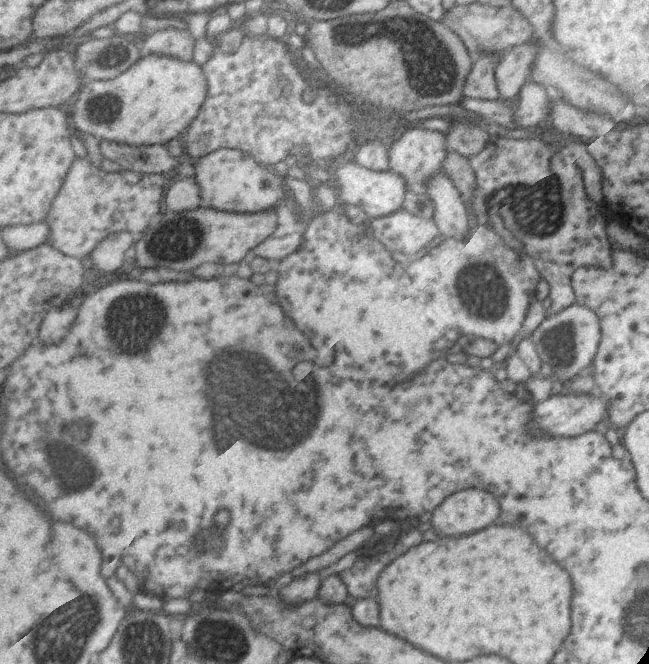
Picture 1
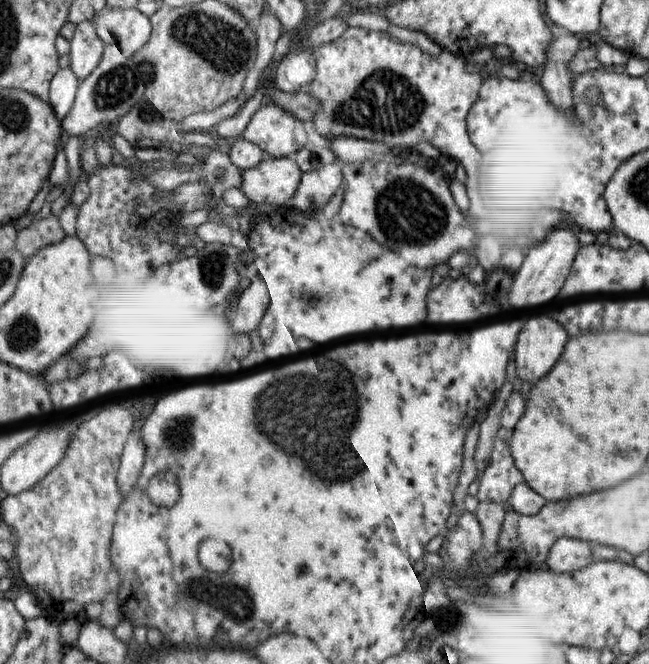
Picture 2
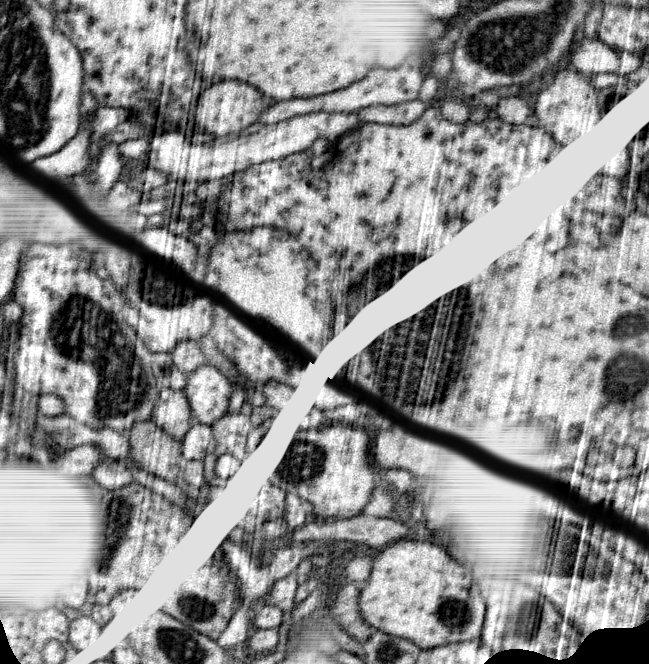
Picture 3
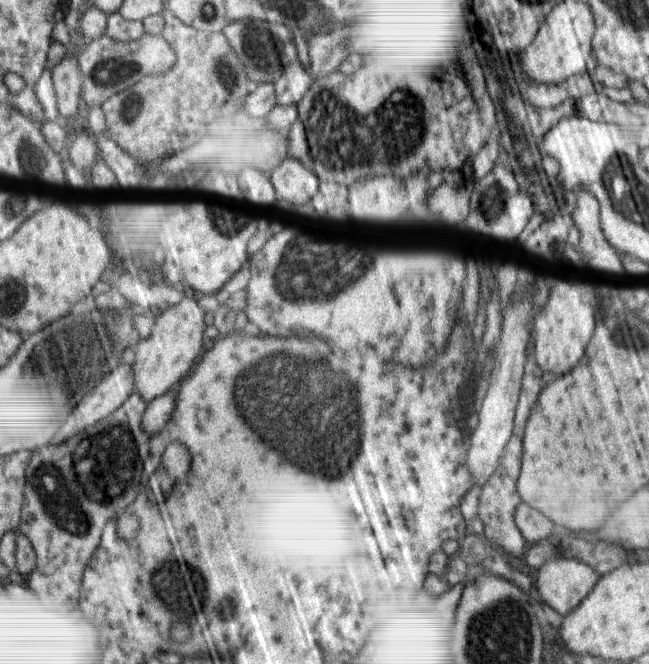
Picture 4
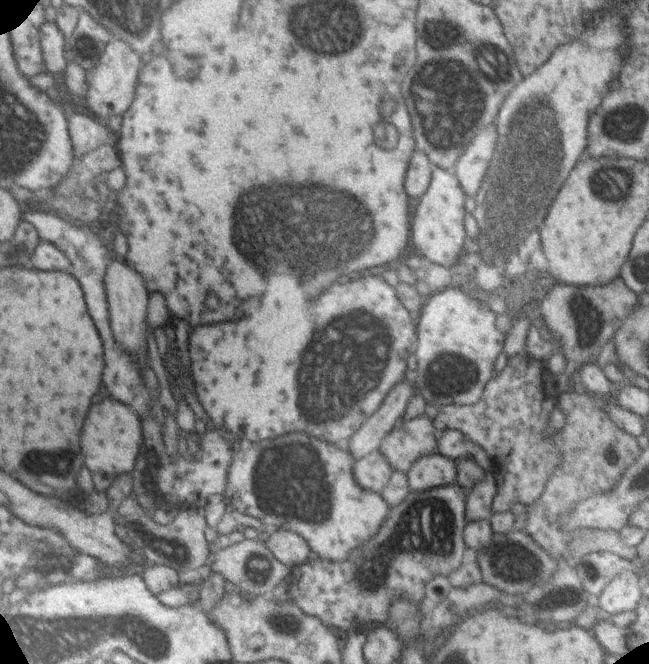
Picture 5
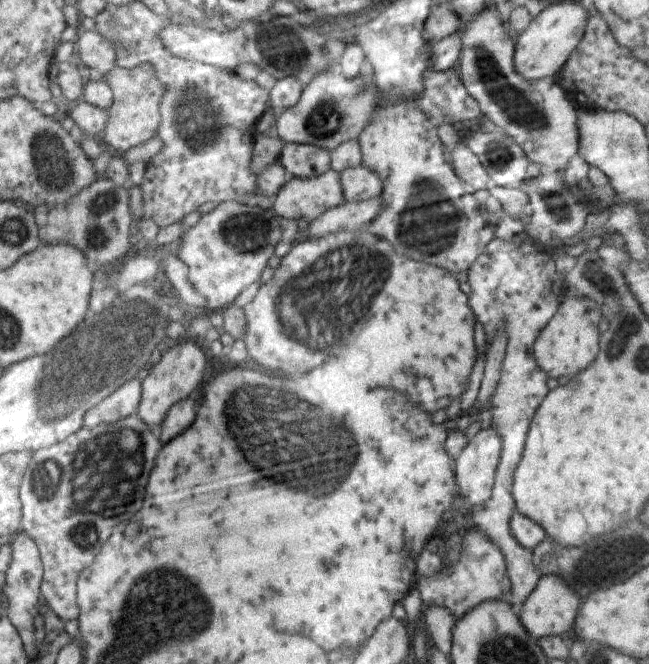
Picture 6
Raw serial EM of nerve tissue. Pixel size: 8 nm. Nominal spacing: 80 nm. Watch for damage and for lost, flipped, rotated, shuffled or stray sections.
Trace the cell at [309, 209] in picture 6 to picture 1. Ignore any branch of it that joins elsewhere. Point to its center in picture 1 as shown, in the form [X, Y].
[376, 194]

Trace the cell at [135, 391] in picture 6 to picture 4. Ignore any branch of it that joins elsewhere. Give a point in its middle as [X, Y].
[110, 394]

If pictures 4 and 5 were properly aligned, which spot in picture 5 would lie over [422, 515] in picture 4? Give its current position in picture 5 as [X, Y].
[146, 212]

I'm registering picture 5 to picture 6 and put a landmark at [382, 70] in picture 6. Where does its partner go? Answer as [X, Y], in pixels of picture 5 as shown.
[402, 589]

